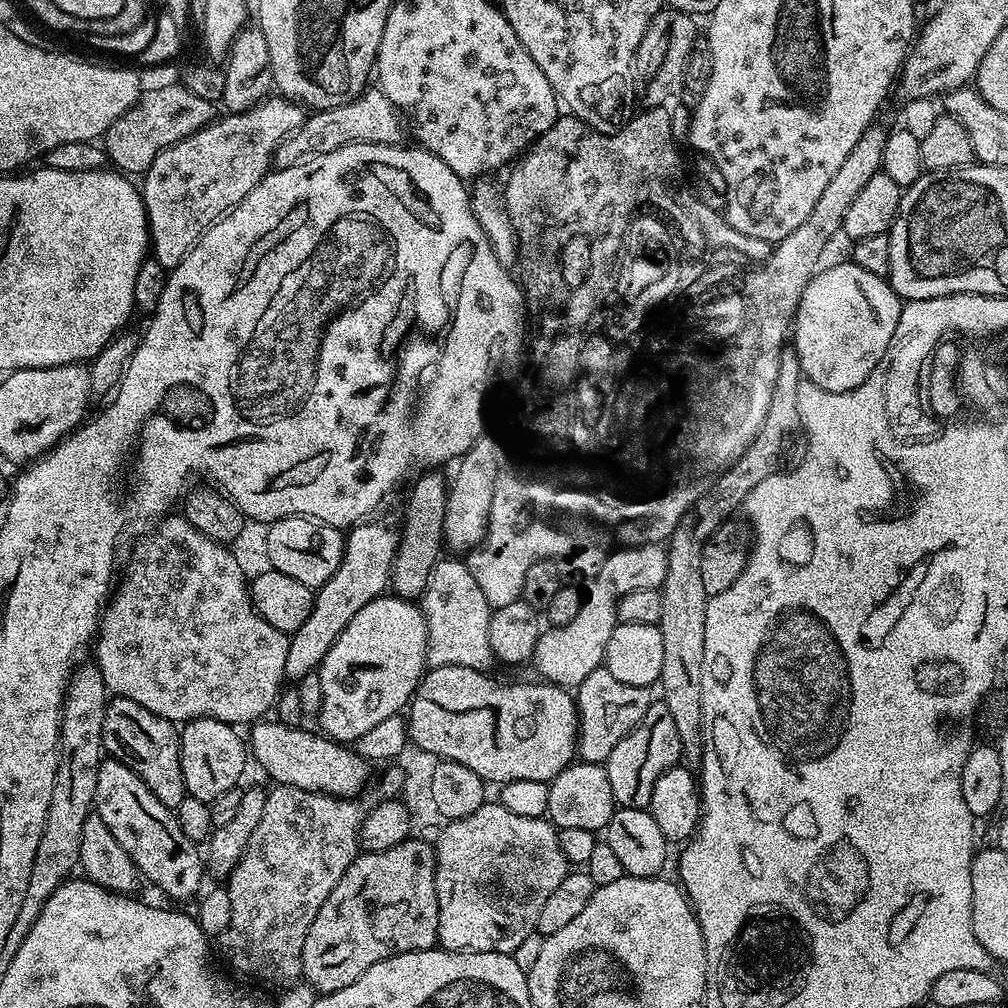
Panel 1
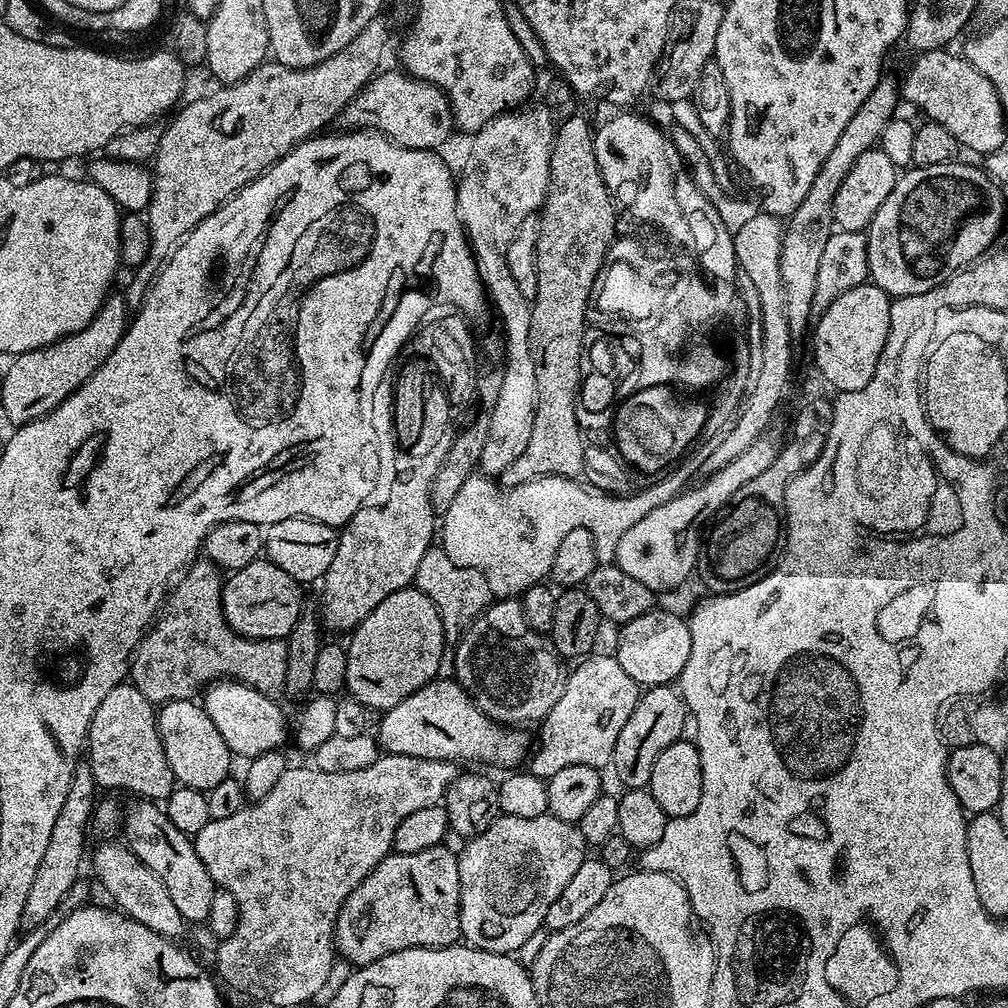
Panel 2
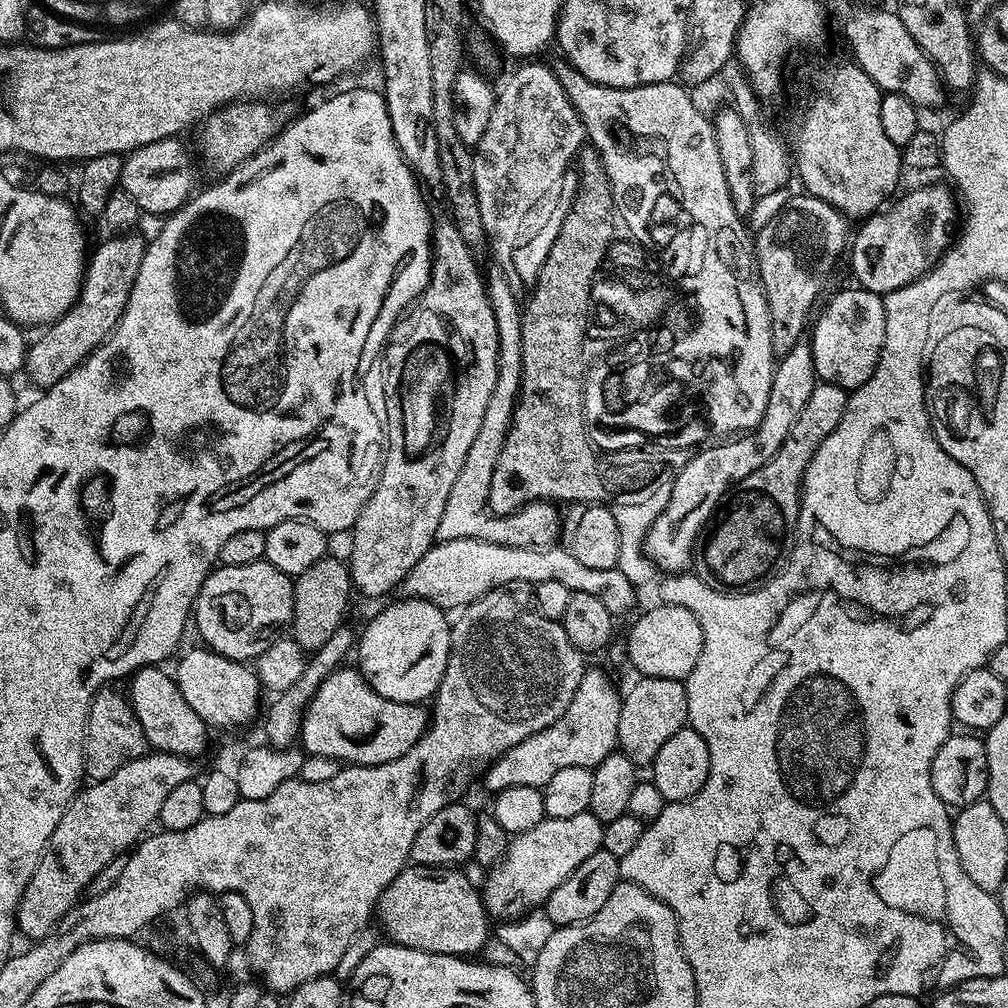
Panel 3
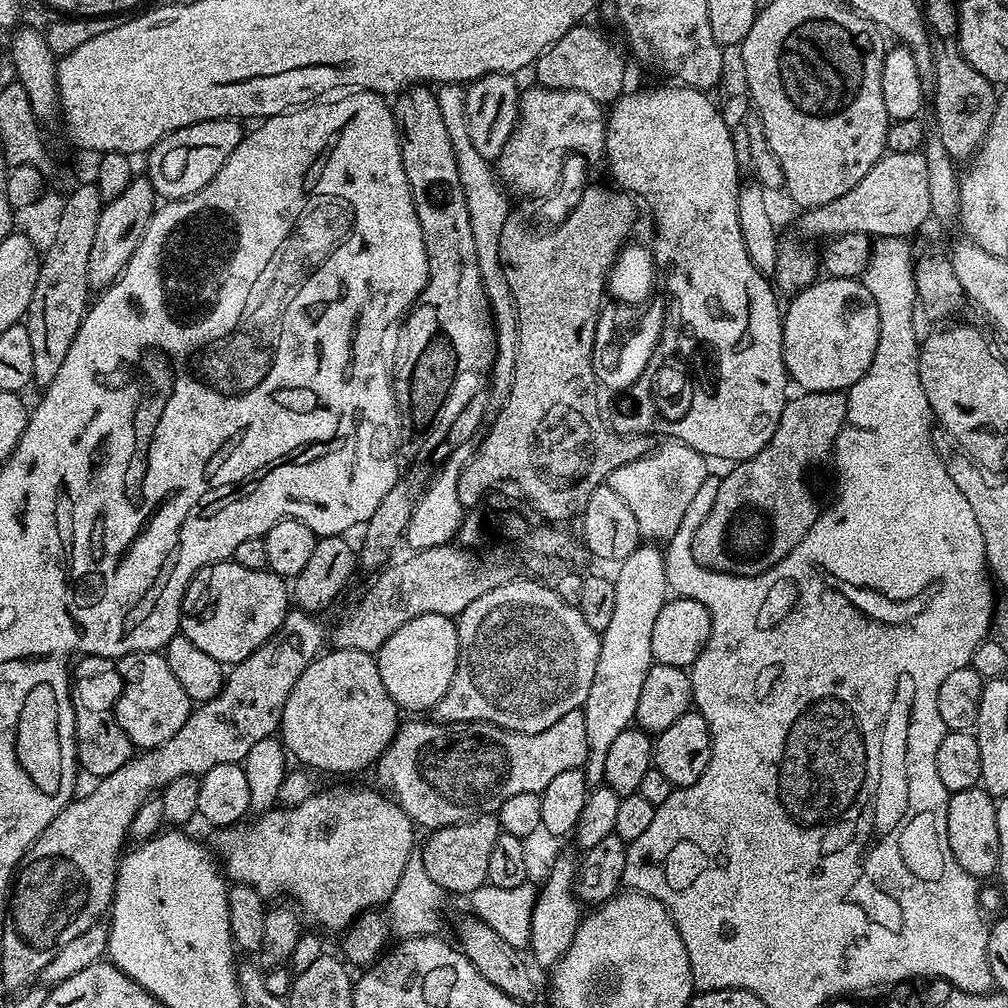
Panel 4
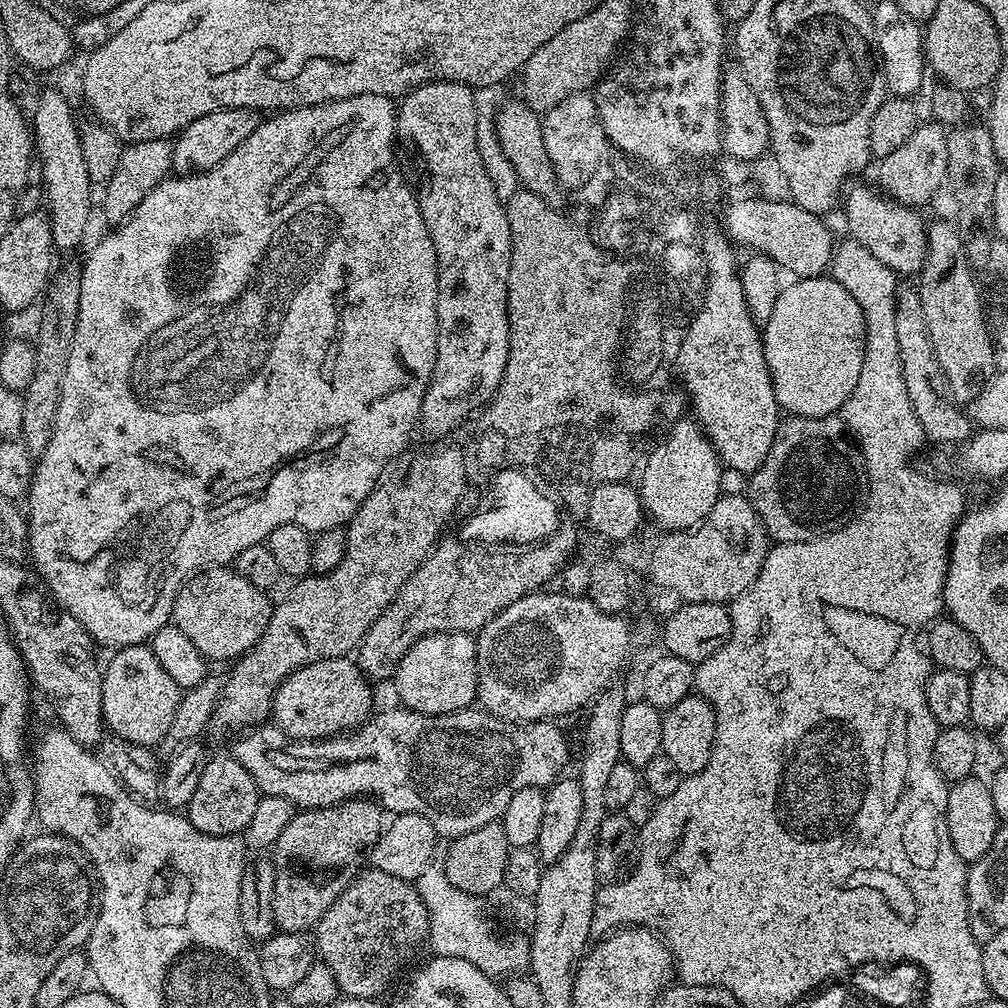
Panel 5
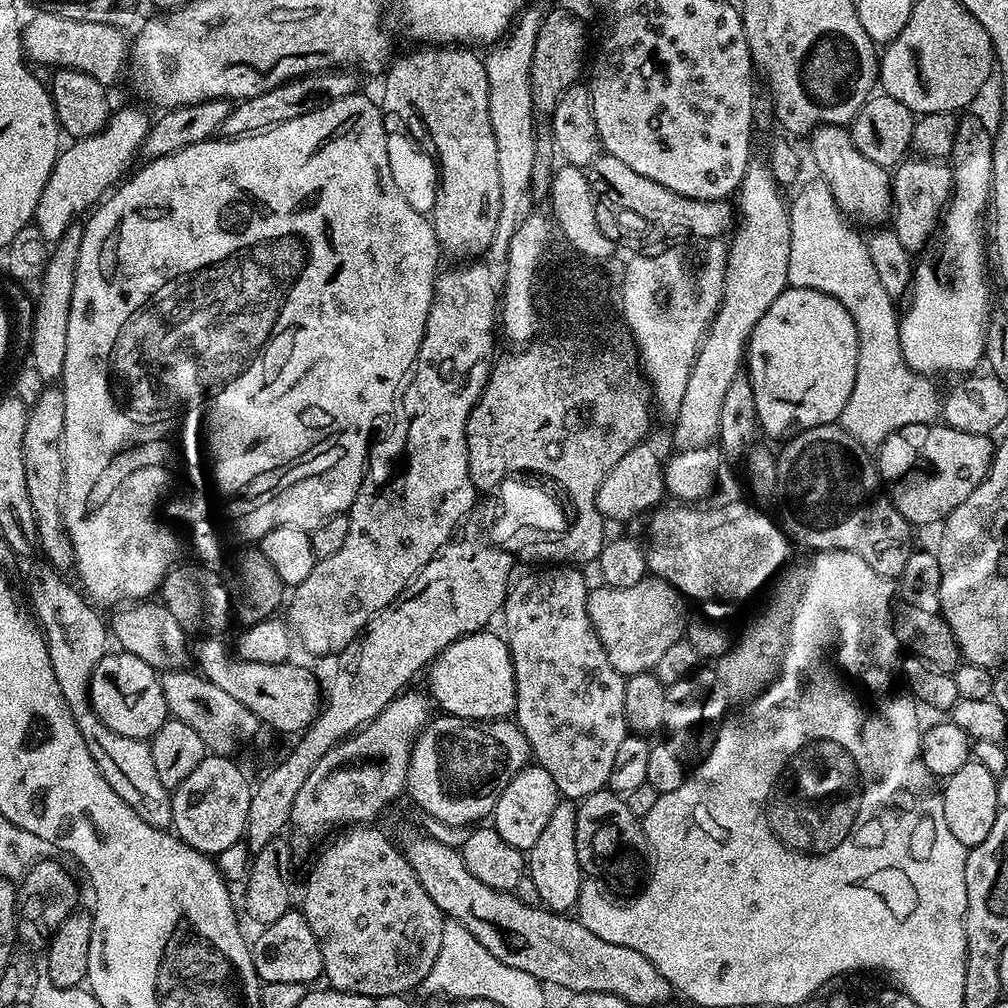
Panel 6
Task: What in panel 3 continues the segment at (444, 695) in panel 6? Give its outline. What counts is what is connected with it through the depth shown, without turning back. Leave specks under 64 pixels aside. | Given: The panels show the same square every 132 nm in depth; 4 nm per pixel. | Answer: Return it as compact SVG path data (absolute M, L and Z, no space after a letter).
M399 599L393 604L386 605L365 626L364 633L359 633L360 664L358 663L358 671L364 675L364 680L375 692L382 694L382 698L386 698L390 702L420 704L431 701L442 682L448 655L452 653L452 630L450 620L444 617L447 616L445 609L431 604L428 600Z

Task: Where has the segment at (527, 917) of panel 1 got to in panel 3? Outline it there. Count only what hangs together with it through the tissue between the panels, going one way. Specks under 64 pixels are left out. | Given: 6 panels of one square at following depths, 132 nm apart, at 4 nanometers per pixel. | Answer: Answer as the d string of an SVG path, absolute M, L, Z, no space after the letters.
M590 811L574 814L574 818L557 820L545 818L542 822L538 822L538 826L534 826L534 830L515 833L508 841L504 857L487 869L486 879L482 885L485 908L493 917L501 916L500 920L504 922L539 909L548 895L558 886L562 886L562 882L566 882L566 878L570 878L570 874L574 874L574 870L578 870L578 866L582 866L582 862L586 862L590 854L601 851L603 833L604 825L598 818L594 818L594 814Z

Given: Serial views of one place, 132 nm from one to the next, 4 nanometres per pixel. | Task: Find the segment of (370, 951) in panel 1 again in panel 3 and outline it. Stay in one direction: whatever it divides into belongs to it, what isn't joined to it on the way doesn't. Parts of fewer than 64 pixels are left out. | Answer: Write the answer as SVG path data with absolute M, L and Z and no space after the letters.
M404 867L380 896L378 920L379 916L379 927L382 932L384 927L391 943L423 952L468 958L488 940L490 913L484 906L481 889L471 885L459 867Z

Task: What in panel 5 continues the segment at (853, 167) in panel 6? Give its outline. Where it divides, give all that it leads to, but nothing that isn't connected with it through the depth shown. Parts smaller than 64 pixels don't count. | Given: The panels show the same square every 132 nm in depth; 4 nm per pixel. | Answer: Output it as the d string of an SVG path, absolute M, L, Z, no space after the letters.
M855 184L845 191L842 200L842 209L846 212L851 239L866 246L870 254L897 275L919 275L928 259L927 225L925 220L922 220L921 213L884 195L874 186L873 189L866 184Z

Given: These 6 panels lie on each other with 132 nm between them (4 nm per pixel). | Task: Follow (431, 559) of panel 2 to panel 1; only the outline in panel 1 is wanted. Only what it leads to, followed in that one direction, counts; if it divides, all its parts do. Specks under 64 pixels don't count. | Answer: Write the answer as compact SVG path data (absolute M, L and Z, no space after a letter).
M442 558L435 564L429 586L420 602L427 622L427 665L431 668L469 666L470 669L487 671L494 662L489 646L492 609L467 563L458 558L452 559L456 560Z

